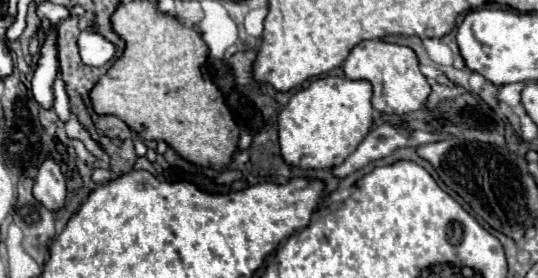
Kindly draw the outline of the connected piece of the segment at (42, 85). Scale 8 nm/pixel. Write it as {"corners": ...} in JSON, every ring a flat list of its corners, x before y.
{"corners":[[52,24,44,30,44,42,40,44,40,58,32,76,32,96,44,108,54,106,54,80,60,68,58,62,58,26]]}

